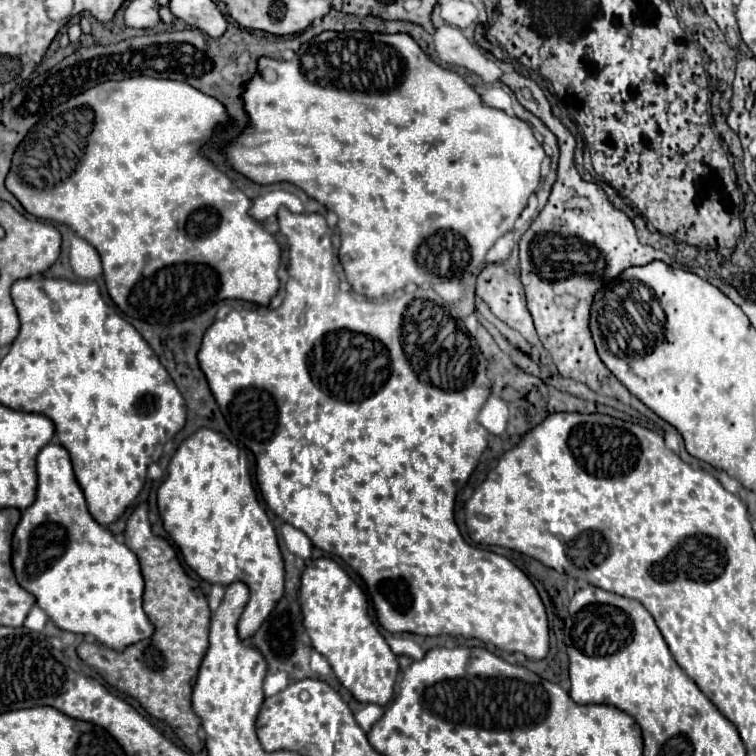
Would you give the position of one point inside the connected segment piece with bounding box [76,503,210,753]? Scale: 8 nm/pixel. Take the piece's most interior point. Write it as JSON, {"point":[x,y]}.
{"point":[160,672]}

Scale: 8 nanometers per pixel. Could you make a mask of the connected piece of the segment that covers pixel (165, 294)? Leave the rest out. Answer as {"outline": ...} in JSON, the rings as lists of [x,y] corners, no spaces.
{"outline":[[[146,77],[106,81],[58,105],[28,131],[14,153],[6,189],[30,215],[68,225],[100,253],[108,293],[132,319],[176,323],[224,299],[244,299],[266,307],[280,287],[276,275],[280,247],[248,215],[250,199],[200,155],[202,143],[226,119],[218,99],[182,81]]]}

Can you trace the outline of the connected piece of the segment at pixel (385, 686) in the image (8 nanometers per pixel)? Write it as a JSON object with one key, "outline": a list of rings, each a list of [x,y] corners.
{"outline":[[[320,557],[310,561],[302,571],[300,605],[304,629],[312,641],[312,647],[328,659],[340,683],[354,695],[356,701],[386,707],[398,675],[398,657],[390,651],[386,639],[372,623],[362,589],[336,561]]]}

